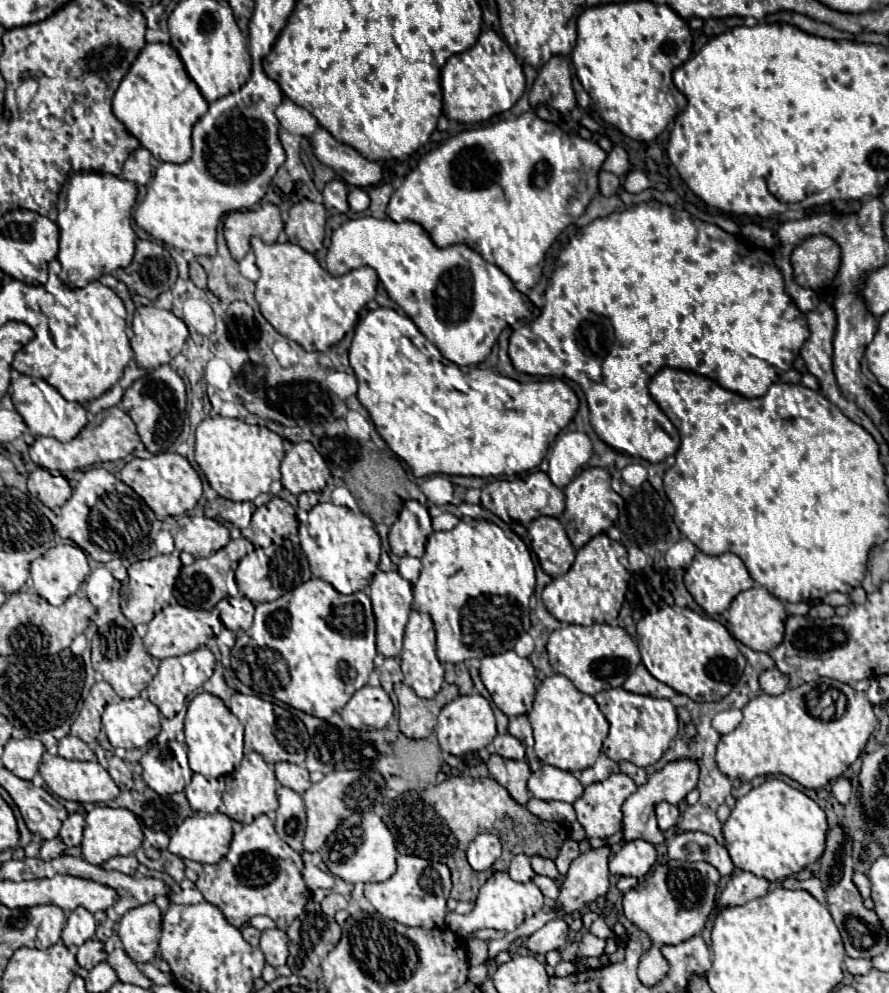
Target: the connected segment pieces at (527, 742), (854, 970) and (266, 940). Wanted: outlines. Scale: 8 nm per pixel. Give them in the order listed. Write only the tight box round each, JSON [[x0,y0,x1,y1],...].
[[508,715,534,748],[844,957,872,975],[260,929,288,967]]

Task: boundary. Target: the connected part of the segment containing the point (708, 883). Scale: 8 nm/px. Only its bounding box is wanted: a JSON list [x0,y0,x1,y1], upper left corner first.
[624,861,720,947]

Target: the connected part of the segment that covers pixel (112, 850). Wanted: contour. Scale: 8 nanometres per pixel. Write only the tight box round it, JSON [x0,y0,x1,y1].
[82,805,144,865]

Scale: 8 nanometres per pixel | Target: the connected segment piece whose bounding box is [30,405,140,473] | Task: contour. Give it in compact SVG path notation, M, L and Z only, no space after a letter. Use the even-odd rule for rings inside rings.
M116 405L110 409L104 409L92 423L88 423L72 441L62 443L54 437L36 437L36 443L30 447L30 459L48 471L76 471L76 469L86 469L96 463L104 461L118 461L130 455L136 445L140 443L140 437L136 433L134 421Z

